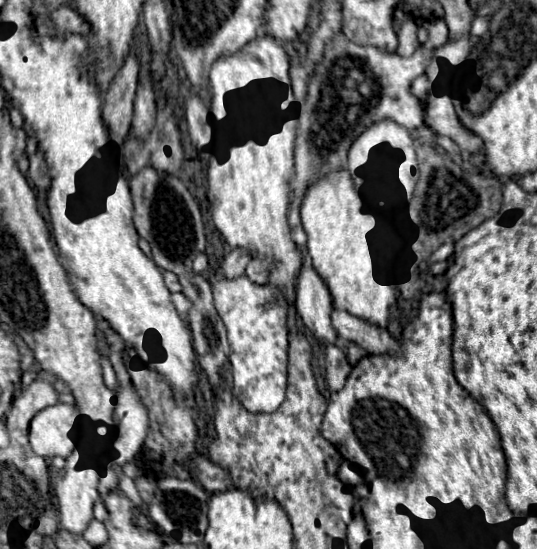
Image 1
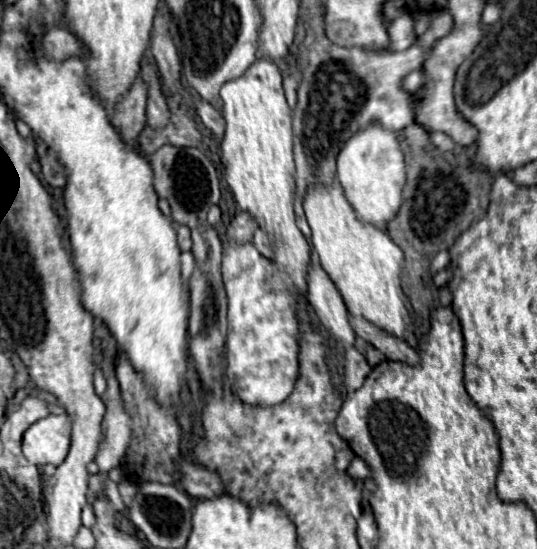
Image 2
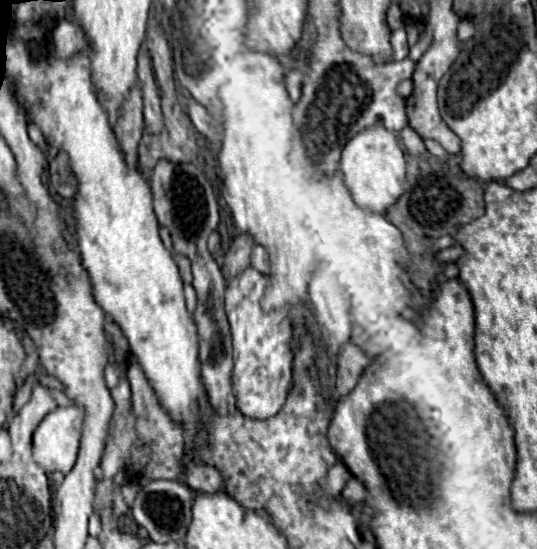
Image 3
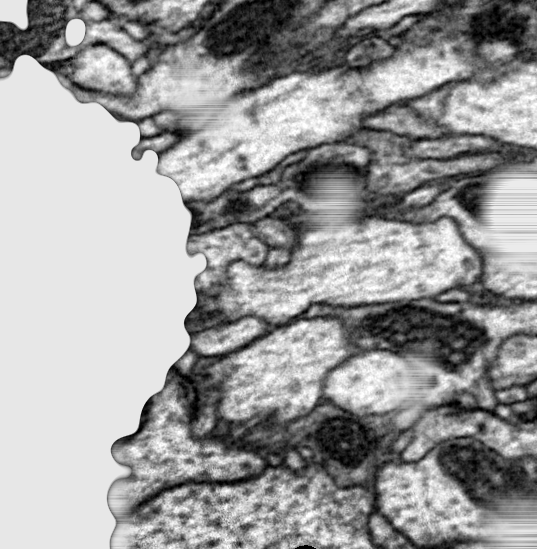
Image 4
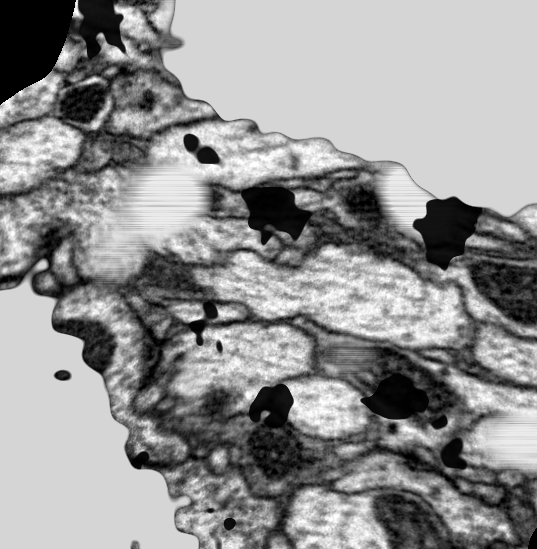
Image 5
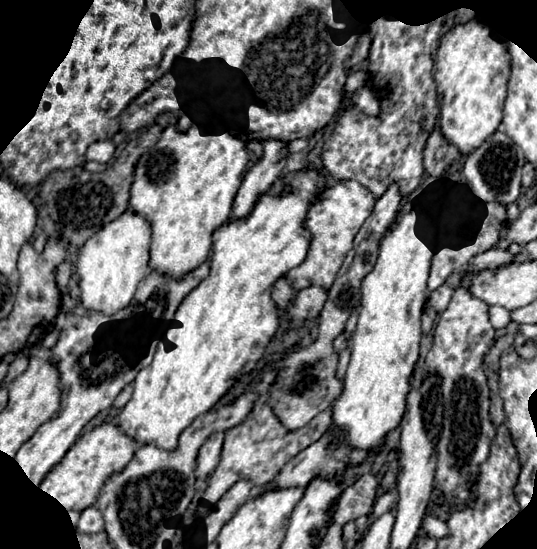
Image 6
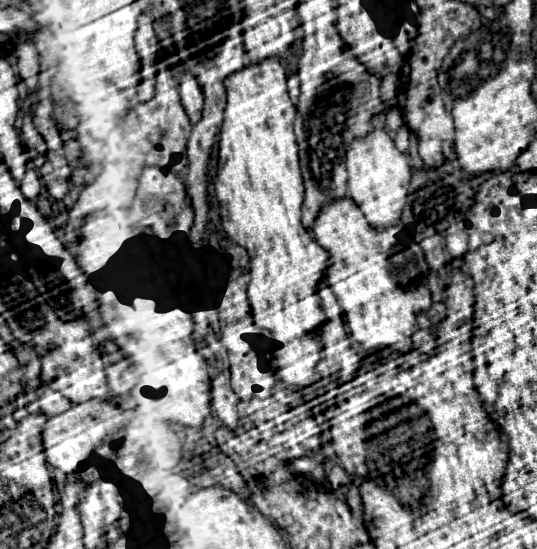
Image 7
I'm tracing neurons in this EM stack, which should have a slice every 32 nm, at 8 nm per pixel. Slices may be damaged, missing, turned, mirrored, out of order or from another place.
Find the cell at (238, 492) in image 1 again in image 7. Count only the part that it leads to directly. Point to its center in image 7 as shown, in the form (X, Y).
(242, 548)

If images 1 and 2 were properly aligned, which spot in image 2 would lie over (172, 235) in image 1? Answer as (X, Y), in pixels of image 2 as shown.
(190, 188)

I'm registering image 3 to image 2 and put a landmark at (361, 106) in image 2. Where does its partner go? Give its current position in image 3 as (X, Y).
(368, 105)

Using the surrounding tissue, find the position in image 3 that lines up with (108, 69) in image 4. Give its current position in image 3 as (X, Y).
(59, 431)

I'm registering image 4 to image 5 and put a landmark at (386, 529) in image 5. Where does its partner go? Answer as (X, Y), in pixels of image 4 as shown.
(457, 481)

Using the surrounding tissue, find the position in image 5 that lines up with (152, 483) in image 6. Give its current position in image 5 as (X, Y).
(497, 295)

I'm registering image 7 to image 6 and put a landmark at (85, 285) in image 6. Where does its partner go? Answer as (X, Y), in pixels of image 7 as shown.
(391, 143)

